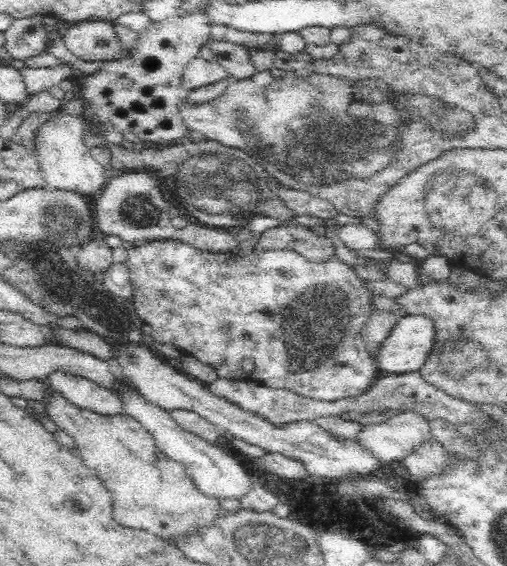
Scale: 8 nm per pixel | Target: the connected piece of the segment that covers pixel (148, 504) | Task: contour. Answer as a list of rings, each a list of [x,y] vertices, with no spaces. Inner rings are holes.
[[[52,389],[52,398],[46,404],[46,415],[58,429],[67,432],[75,441],[76,453],[82,462],[94,470],[111,493],[112,518],[129,529],[147,530],[158,537],[170,541],[176,535],[189,533],[200,527],[209,525],[221,510],[219,500],[206,496],[190,479],[186,470],[179,462],[170,460],[156,447],[153,435],[143,428],[132,416],[122,412],[116,415],[98,415],[90,410],[80,410],[70,404],[63,396]]]

